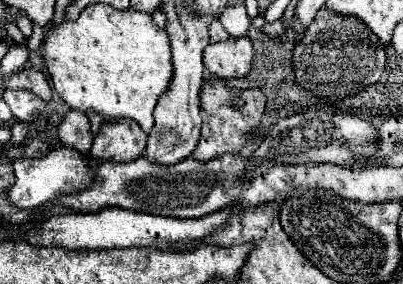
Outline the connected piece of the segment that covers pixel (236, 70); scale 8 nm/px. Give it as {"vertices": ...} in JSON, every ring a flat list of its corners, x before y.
{"vertices":[[230,37,204,49,204,67,222,79,246,77,252,67,252,43,248,37]]}

